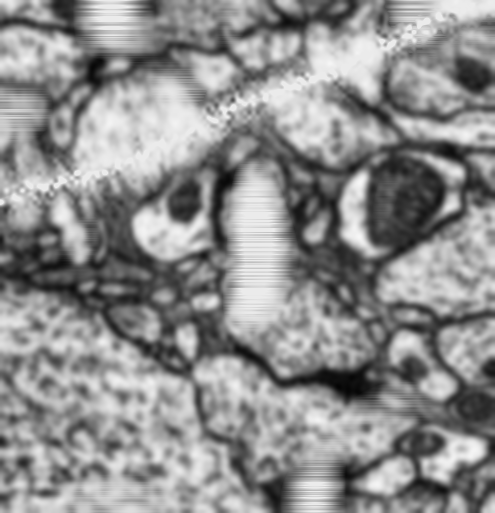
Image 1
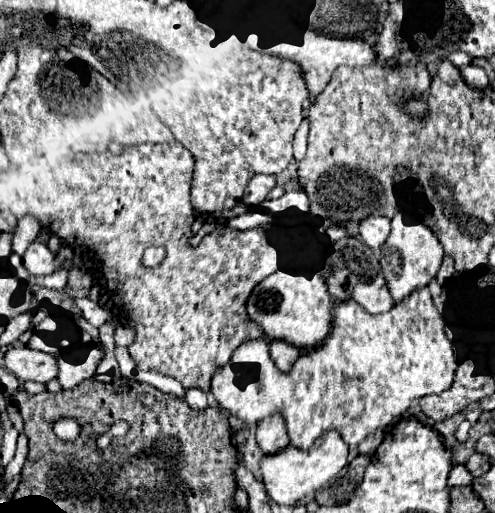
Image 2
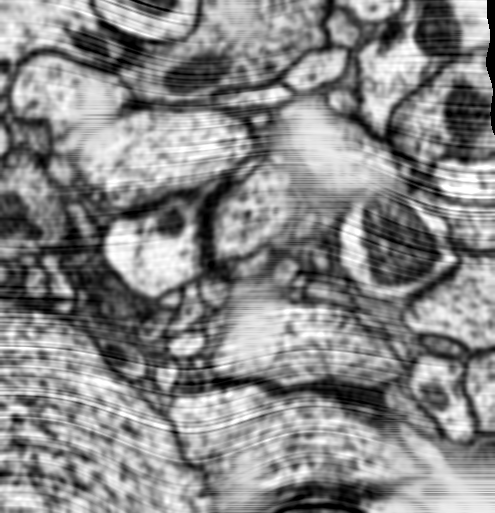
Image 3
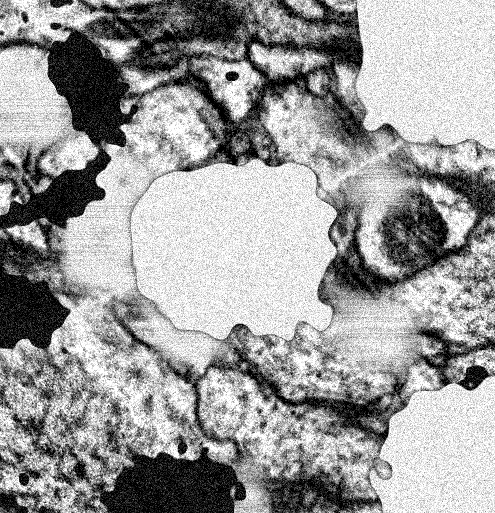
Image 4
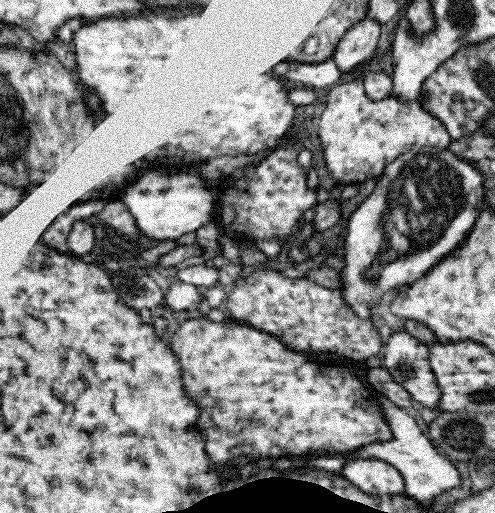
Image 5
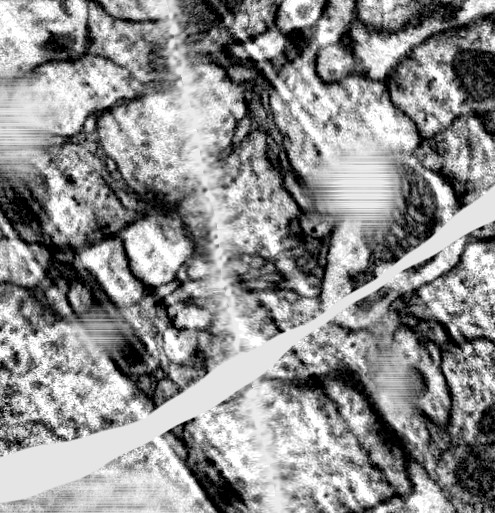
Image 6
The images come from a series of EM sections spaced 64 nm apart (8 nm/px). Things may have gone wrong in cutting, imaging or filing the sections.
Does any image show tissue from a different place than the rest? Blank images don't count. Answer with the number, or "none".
2

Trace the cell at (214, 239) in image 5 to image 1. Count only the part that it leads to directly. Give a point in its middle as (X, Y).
(204, 273)

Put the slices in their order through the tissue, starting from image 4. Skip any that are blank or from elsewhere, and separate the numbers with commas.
4, 1, 3, 5, 6

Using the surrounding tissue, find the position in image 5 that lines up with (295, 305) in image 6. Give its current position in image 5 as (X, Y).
(311, 294)

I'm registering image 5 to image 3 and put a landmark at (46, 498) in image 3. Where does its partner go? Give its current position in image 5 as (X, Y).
(29, 465)

